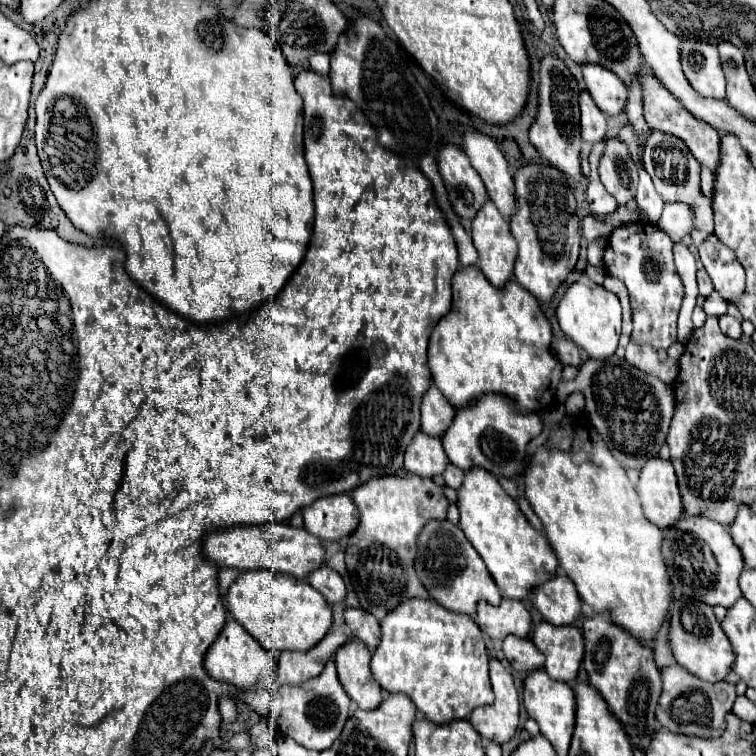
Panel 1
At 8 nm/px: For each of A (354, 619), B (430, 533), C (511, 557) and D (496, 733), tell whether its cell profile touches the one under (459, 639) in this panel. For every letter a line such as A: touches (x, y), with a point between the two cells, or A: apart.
A: touches (379, 638)
B: touches (448, 609)
C: apart
D: touches (491, 687)

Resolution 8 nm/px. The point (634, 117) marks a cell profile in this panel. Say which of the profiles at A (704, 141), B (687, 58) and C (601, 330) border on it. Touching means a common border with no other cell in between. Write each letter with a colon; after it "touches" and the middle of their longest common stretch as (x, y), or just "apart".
A: touches (642, 105)
B: apart
C: apart

